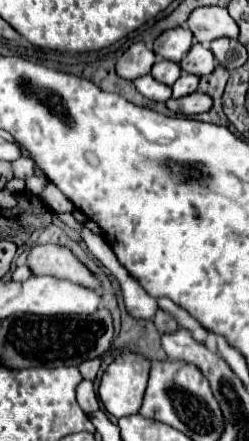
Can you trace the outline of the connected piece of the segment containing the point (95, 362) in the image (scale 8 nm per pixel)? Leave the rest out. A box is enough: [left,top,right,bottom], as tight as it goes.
[79,356,105,378]

